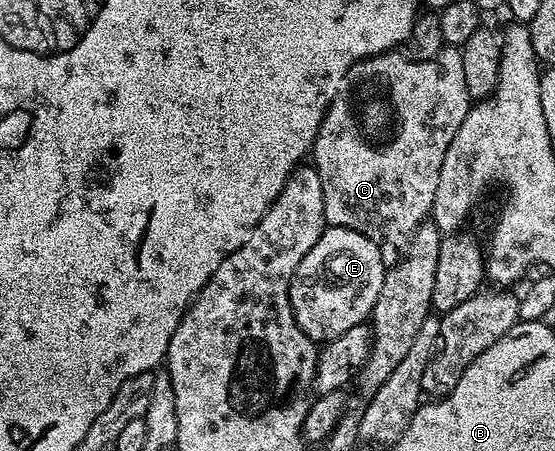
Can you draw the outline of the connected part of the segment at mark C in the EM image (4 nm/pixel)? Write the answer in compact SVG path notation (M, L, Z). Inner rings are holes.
M445 46L433 60L413 60L407 55L399 56L400 54L399 51L393 50L360 61L354 72L356 85L353 86L352 92L346 93L347 91L345 91L333 100L328 112L324 115L324 121L318 130L310 153L310 160L316 169L318 178L322 178L325 225L358 230L358 234L370 238L370 242L374 242L380 247L382 258L385 265L388 266L400 261L402 253L412 243L412 233L429 219L434 194L438 190L438 170L442 170L442 158L446 158L446 150L450 146L450 142L454 142L454 134L458 130L458 126L462 126L462 118L466 118L470 107L470 97L466 90L466 73L462 70L459 47Z

